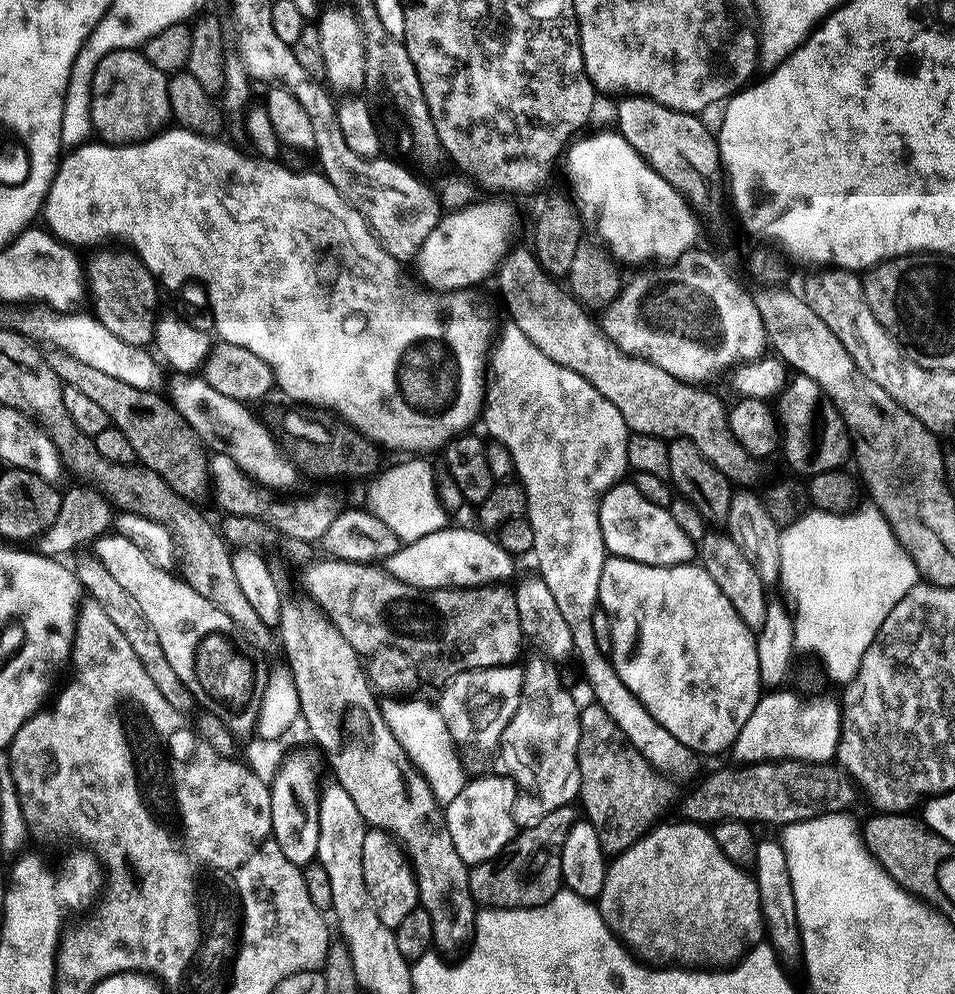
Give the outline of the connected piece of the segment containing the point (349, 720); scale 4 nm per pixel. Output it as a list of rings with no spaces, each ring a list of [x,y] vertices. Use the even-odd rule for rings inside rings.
[[[285,591],[280,597],[280,626],[278,629],[278,644],[284,647],[284,656],[286,666],[292,672],[294,678],[294,686],[296,693],[300,699],[300,715],[303,723],[308,723],[308,732],[314,739],[320,743],[319,751],[325,752],[328,755],[328,764],[332,767],[335,783],[340,785],[342,790],[346,790],[346,794],[350,794],[350,798],[354,798],[354,806],[358,806],[358,814],[362,814],[365,825],[375,828],[382,828],[393,833],[397,840],[402,843],[406,855],[411,863],[412,871],[416,873],[416,885],[420,891],[419,907],[426,910],[426,914],[430,914],[430,926],[432,927],[432,943],[437,949],[441,948],[444,952],[459,953],[471,941],[476,931],[476,913],[478,905],[473,900],[470,890],[468,889],[468,870],[469,865],[462,862],[462,858],[458,858],[458,850],[454,850],[454,842],[450,842],[450,830],[444,825],[444,814],[441,805],[432,790],[428,781],[420,774],[420,772],[411,768],[408,763],[404,751],[401,750],[398,742],[384,722],[384,713],[381,705],[376,705],[378,701],[377,693],[374,691],[371,684],[368,683],[368,673],[362,667],[362,656],[354,650],[354,646],[350,646],[350,642],[346,642],[346,638],[342,638],[342,634],[338,630],[338,626],[334,626],[334,622],[325,612],[317,606],[316,601],[309,598],[303,591],[287,592]]]

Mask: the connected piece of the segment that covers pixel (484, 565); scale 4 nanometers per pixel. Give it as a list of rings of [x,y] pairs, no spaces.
[[[453,526],[438,529],[436,533],[426,534],[417,541],[401,543],[399,550],[383,561],[382,567],[398,582],[406,582],[415,588],[479,588],[492,586],[497,582],[508,582],[508,579],[511,581],[513,556],[487,531],[479,531],[475,532],[472,528],[453,528]]]

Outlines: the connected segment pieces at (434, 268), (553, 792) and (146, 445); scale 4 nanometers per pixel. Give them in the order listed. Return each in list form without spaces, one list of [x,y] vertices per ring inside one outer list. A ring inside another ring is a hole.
[[[488,198],[481,204],[465,203],[449,214],[441,215],[440,221],[430,230],[430,238],[420,248],[418,263],[428,276],[437,280],[444,290],[460,290],[472,286],[478,280],[493,275],[512,251],[516,236],[516,212],[504,198]]]
[[[540,660],[523,665],[524,681],[518,708],[510,722],[506,722],[500,747],[494,753],[495,771],[516,783],[514,818],[520,826],[546,818],[546,814],[571,805],[580,795],[579,783],[568,784],[568,779],[576,776],[580,708],[564,689],[560,672],[552,665],[555,663]]]
[[[173,404],[166,406],[162,414],[116,414],[111,423],[126,434],[130,446],[134,446],[137,461],[154,470],[154,474],[158,474],[158,478],[162,478],[170,490],[193,502],[209,499],[213,487],[213,477],[209,472],[210,452],[204,449],[202,436],[187,424]]]

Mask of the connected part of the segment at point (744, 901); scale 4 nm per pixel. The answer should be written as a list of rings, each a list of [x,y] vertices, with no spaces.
[[[668,823],[657,824],[607,865],[598,897],[600,916],[617,940],[645,965],[660,970],[727,969],[765,939],[758,886],[745,869],[718,850],[718,842],[703,823]]]

